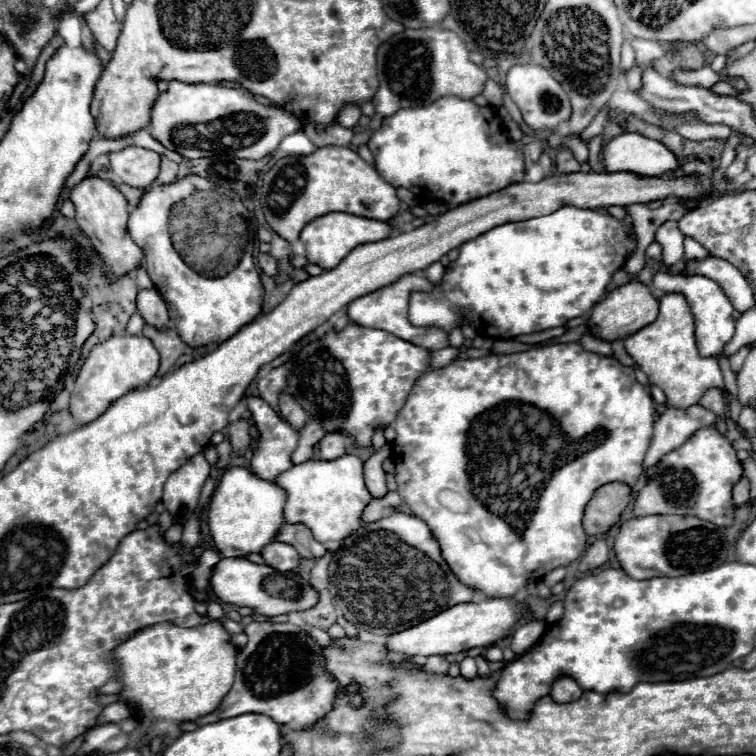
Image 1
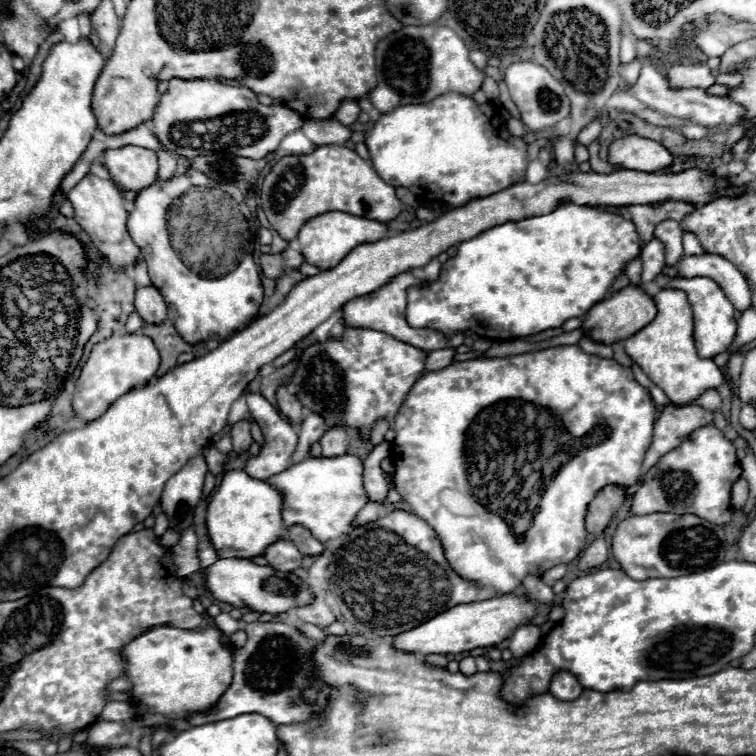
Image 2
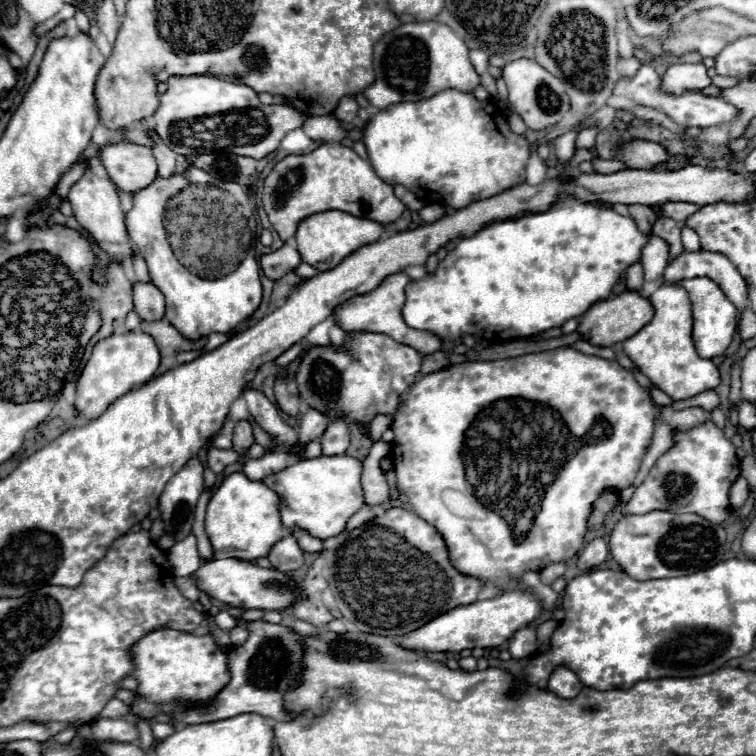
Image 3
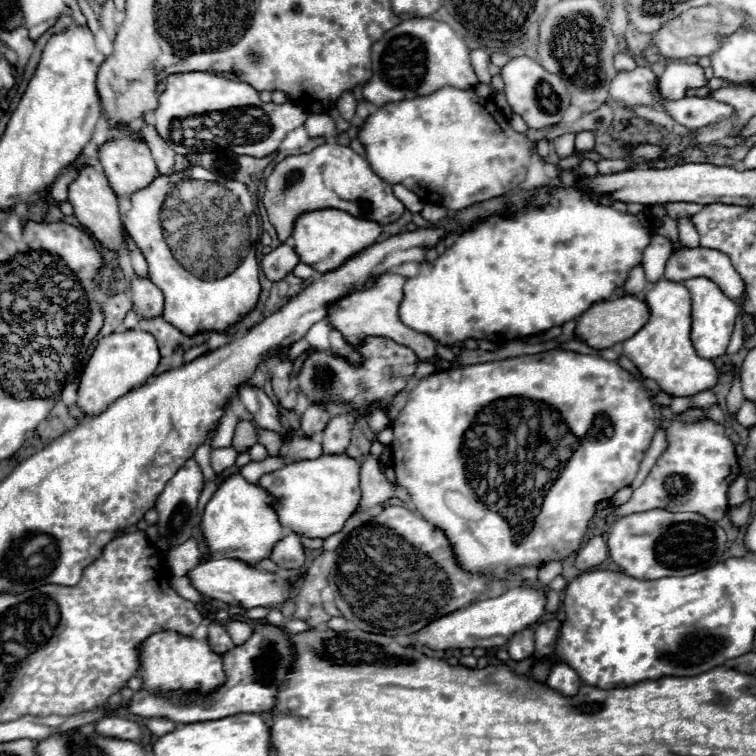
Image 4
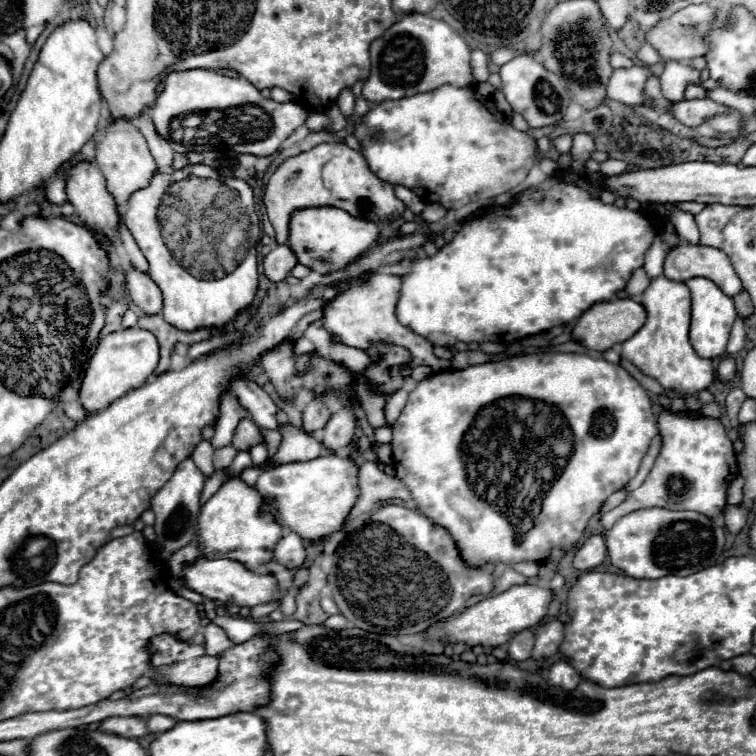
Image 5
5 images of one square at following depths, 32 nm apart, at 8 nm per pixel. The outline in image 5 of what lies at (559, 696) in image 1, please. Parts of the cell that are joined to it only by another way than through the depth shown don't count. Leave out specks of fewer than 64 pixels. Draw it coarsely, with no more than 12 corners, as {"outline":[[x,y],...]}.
{"outline":[[560,658],[550,666],[548,682],[572,692],[580,674]]}

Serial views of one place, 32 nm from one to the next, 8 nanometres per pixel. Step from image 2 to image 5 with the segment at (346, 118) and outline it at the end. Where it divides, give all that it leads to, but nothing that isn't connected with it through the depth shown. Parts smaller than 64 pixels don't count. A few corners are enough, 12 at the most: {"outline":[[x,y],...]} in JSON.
{"outline":[[344,89],[336,102],[346,116],[352,116],[355,96],[351,89]]}

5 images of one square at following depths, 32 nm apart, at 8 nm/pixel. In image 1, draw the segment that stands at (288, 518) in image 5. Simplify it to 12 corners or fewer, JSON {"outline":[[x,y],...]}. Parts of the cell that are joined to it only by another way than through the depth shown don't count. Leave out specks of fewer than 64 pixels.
{"outline":[[358,456],[308,460],[274,482],[286,522],[322,544],[372,502]]}

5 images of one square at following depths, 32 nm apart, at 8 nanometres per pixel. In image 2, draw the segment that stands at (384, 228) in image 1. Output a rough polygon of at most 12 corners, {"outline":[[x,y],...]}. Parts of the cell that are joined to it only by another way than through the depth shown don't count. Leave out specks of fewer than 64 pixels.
{"outline":[[326,212],[302,226],[306,262],[330,270],[388,234],[378,220]]}

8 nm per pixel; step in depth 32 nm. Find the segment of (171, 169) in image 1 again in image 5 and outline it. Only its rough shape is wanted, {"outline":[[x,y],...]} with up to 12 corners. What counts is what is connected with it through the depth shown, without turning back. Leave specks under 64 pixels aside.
{"outline":[[148,110],[140,114],[140,132],[148,140],[150,152],[160,172],[172,168],[174,150],[156,132],[146,118]]}

